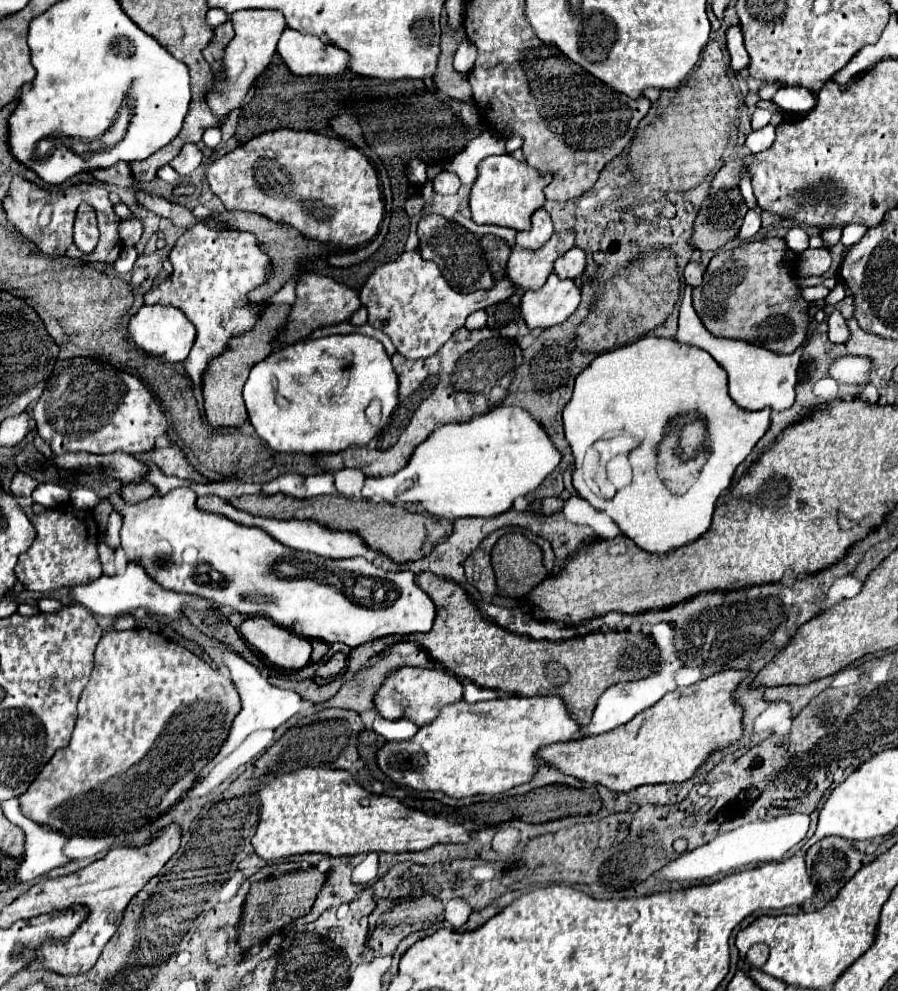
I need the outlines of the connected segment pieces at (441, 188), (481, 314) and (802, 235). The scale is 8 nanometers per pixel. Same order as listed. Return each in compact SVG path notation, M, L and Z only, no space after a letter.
M440 172L434 182L432 182L434 190L440 192L440 194L456 194L458 188L460 188L460 180L456 174L452 172Z
M478 310L478 312L470 314L470 318L466 320L466 328L470 328L470 330L474 330L474 328L484 328L484 326L486 326L486 318L488 318L486 310Z
M794 226L788 234L786 234L786 242L790 246L792 252L800 254L808 248L808 232L802 226Z

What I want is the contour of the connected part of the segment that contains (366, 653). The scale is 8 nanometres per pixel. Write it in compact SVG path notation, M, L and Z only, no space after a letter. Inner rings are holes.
M386 636L386 638L374 640L370 644L362 644L358 648L352 648L352 652L348 656L348 674L356 674L366 664L368 658L380 654L386 648L386 644L394 644L396 640L398 640L396 636Z

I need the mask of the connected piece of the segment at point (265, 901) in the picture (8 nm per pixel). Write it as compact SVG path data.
M310 868L306 872L298 870L298 872L290 872L290 874L284 874L278 878L268 878L268 880L252 884L252 888L246 896L242 926L238 932L238 944L240 944L242 952L250 952L254 946L268 940L276 930L288 926L296 918L306 916L310 912L314 900L318 898L318 892L324 882L326 882L326 874L322 874L316 868Z

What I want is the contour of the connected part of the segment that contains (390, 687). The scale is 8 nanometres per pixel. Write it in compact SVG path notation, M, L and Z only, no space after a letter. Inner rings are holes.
M400 666L398 670L392 670L386 676L384 684L378 688L374 696L374 706L378 714L386 720L400 720L404 714L404 718L412 720L418 726L424 726L426 722L430 722L430 718L434 718L434 714L438 714L438 710L442 710L442 706L460 700L462 700L462 682L456 676L440 668Z

